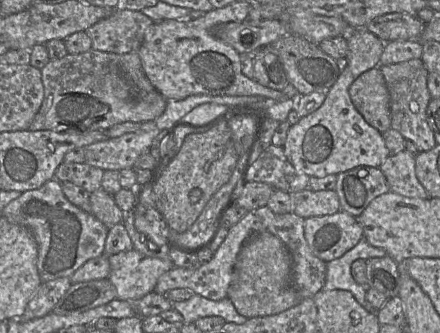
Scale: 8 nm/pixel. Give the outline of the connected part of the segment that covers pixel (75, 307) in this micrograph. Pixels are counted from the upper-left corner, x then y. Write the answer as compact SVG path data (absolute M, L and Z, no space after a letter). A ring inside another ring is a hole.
M108 278L76 283L71 285L52 312L60 316L78 315L115 298L116 289Z

